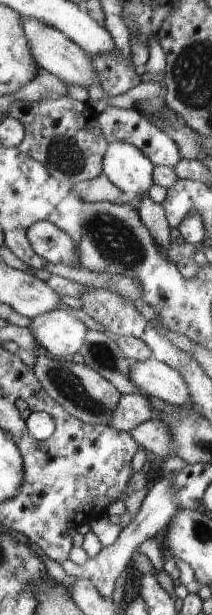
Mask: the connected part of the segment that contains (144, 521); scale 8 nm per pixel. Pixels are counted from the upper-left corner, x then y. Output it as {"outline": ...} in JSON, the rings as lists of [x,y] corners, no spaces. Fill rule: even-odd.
{"outline":[[[165,476],[162,480],[158,480],[156,484],[148,490],[146,498],[142,501],[140,510],[130,520],[130,524],[126,528],[122,529],[118,540],[111,546],[102,548],[99,554],[96,554],[94,558],[88,559],[82,566],[76,566],[72,564],[70,568],[70,576],[76,576],[76,578],[86,578],[102,598],[112,599],[115,590],[116,580],[120,578],[120,574],[124,572],[129,566],[133,552],[141,546],[143,542],[148,540],[150,537],[155,537],[160,530],[167,529],[167,525],[172,520],[172,516],[178,511],[178,490],[176,486],[172,484],[172,478],[174,476]]]}

